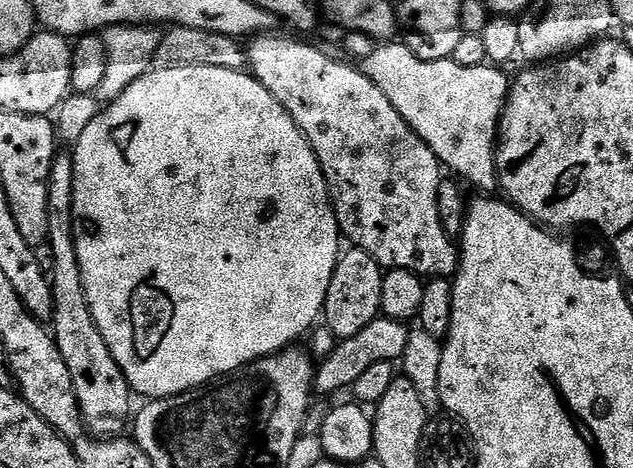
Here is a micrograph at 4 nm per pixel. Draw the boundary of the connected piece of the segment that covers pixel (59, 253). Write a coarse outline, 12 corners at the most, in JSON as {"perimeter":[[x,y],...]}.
{"perimeter":[[74,158],[48,187],[52,332],[98,439],[132,421],[132,390],[92,319],[76,255]]}

